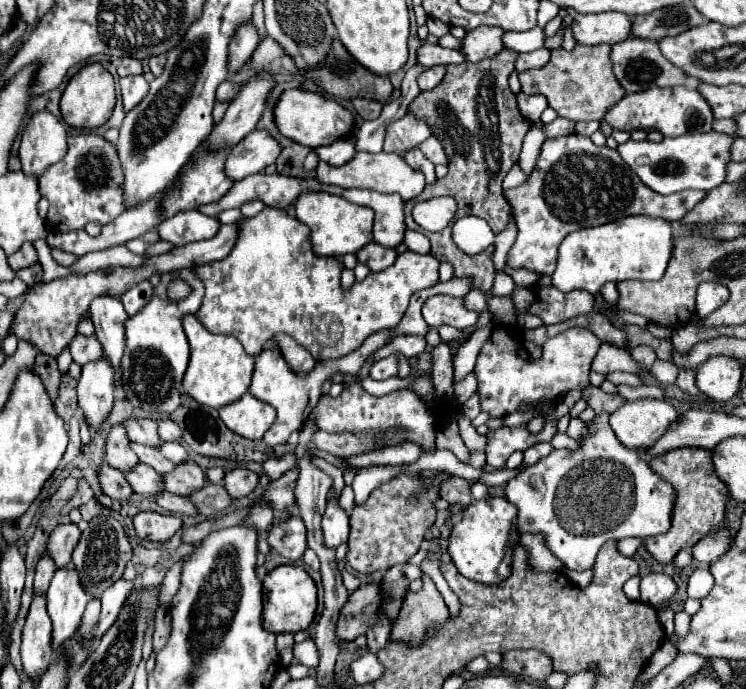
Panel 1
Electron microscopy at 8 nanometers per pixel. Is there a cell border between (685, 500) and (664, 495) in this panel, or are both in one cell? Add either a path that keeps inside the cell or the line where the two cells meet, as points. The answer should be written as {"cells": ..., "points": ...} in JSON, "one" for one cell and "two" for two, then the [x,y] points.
{"cells":"two","points":[[644,539],[656,537],[656,535],[667,533],[670,530],[676,504],[674,486],[651,468],[648,459]]}

